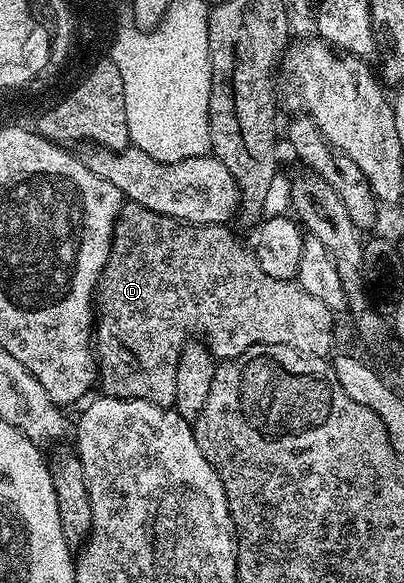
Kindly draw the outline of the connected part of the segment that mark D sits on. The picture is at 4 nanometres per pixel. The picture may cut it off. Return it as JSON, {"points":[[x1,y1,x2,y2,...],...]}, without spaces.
{"points":[[124,203,93,305,97,384,106,395,172,407,177,362,192,338,202,341,219,362,237,358,258,344,289,346,306,356,332,355,331,308,313,298,313,294,305,294,298,282,269,278,261,270,254,251,248,245,246,248,229,229,227,224,186,224,184,220,157,214,140,204]]}

